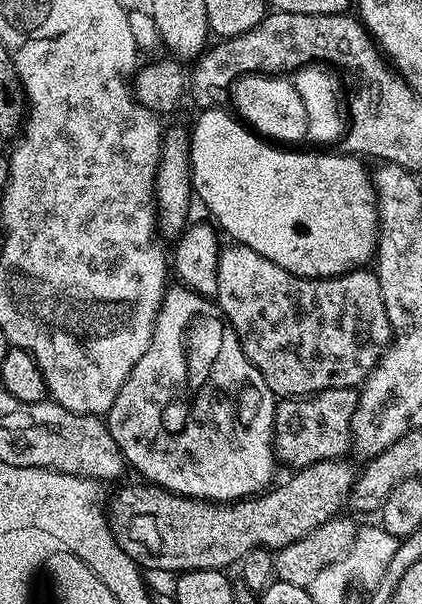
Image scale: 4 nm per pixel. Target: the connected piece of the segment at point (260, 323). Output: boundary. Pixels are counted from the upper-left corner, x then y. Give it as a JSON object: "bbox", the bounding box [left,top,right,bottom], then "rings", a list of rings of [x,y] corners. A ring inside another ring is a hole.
{"bbox":[214,245,392,399],"rings":[[[228,245],[221,249],[218,260],[218,288],[214,295],[214,302],[219,313],[223,315],[225,321],[232,326],[237,334],[237,338],[241,342],[242,352],[253,362],[254,367],[258,368],[258,372],[262,374],[262,380],[266,380],[266,384],[272,389],[273,394],[281,399],[303,398],[320,394],[323,390],[359,387],[367,378],[368,373],[376,367],[376,361],[384,353],[384,347],[392,340],[390,320],[386,316],[386,304],[382,304],[382,288],[375,273],[371,269],[361,268],[352,270],[349,274],[339,274],[336,278],[299,278],[286,272],[286,268],[278,268],[278,264],[266,260],[266,256],[258,256],[258,252],[254,252],[249,246]]]}

